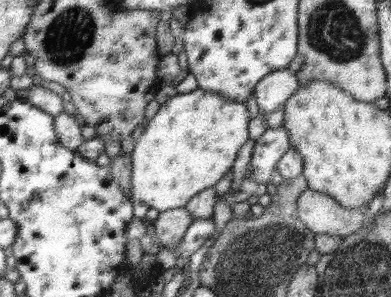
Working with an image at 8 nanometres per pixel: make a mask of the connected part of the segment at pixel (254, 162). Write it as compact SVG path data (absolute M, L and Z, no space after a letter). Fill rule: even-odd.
M286 127L269 128L256 139L248 176L257 183L270 182L270 174L278 168L280 158L291 148L290 134Z

